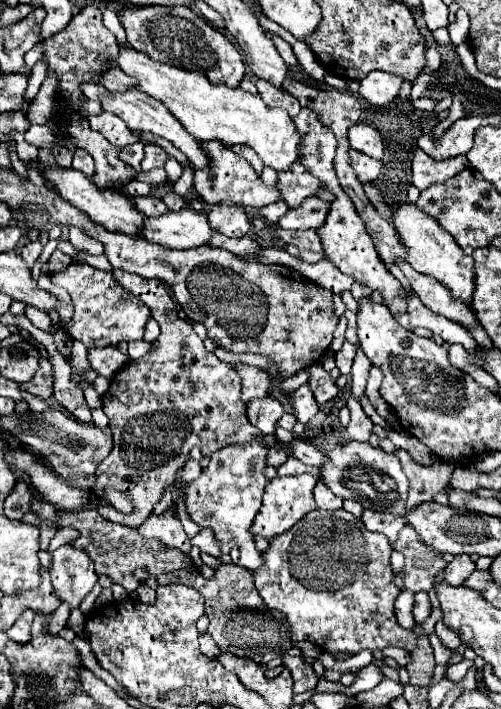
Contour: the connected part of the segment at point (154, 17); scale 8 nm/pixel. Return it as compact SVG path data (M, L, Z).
M124 6L118 12L120 24L126 30L126 38L132 48L148 52L152 60L172 64L176 68L204 72L212 84L228 84L236 88L244 76L244 62L238 48L218 30L214 30L204 18L200 18L188 6Z

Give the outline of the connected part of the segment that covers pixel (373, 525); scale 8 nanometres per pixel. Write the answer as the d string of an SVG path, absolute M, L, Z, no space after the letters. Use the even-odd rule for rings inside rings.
M364 510L362 522L370 532L382 532L390 544L398 540L400 530L406 526L404 516L392 512L376 512L376 510Z

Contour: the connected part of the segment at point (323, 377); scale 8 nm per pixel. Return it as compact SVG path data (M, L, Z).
M312 364L310 372L308 372L308 384L310 384L318 404L324 404L338 394L334 380L330 378L330 374L320 364Z

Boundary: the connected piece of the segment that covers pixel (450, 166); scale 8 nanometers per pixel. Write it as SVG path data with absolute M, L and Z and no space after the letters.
M416 148L414 158L412 158L412 184L416 188L424 190L432 184L450 180L452 176L460 174L464 168L468 168L466 156L456 156L456 158L450 158L450 160L436 162L424 150Z

